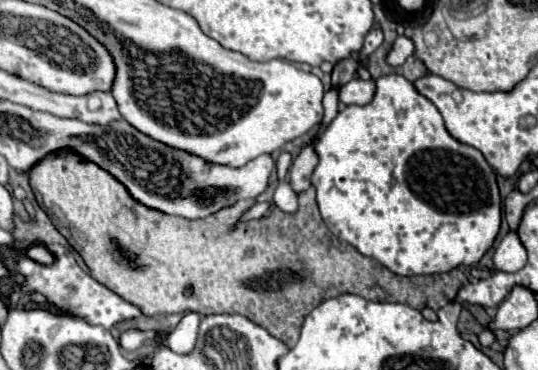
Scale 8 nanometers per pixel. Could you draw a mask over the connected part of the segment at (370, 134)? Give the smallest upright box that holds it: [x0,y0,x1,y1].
[311,74,501,276]

